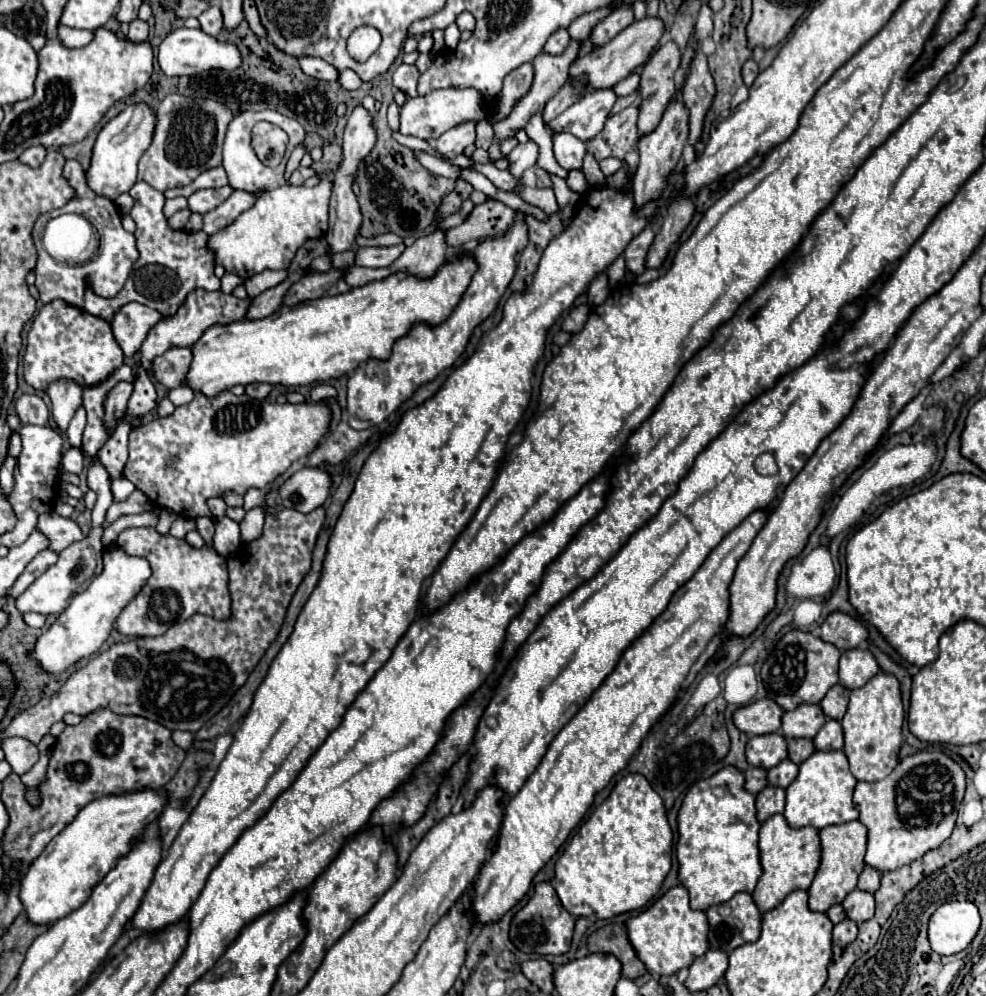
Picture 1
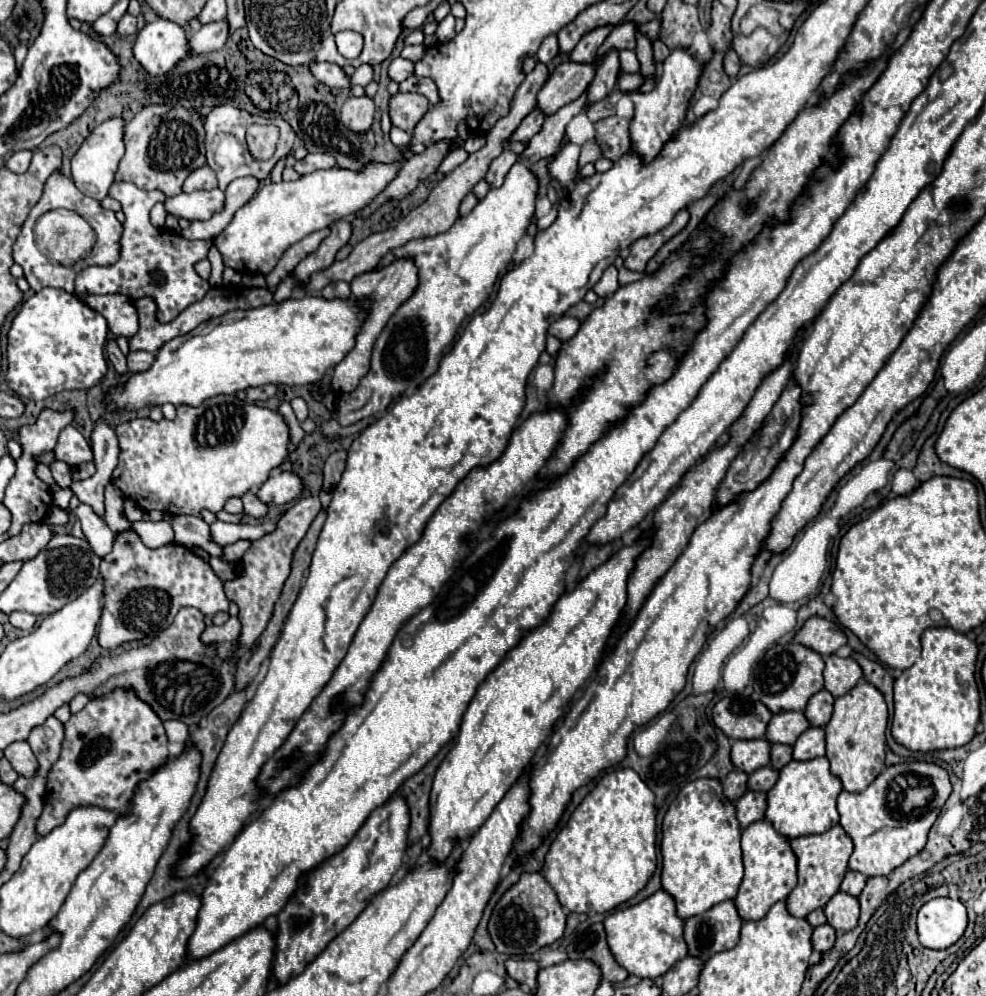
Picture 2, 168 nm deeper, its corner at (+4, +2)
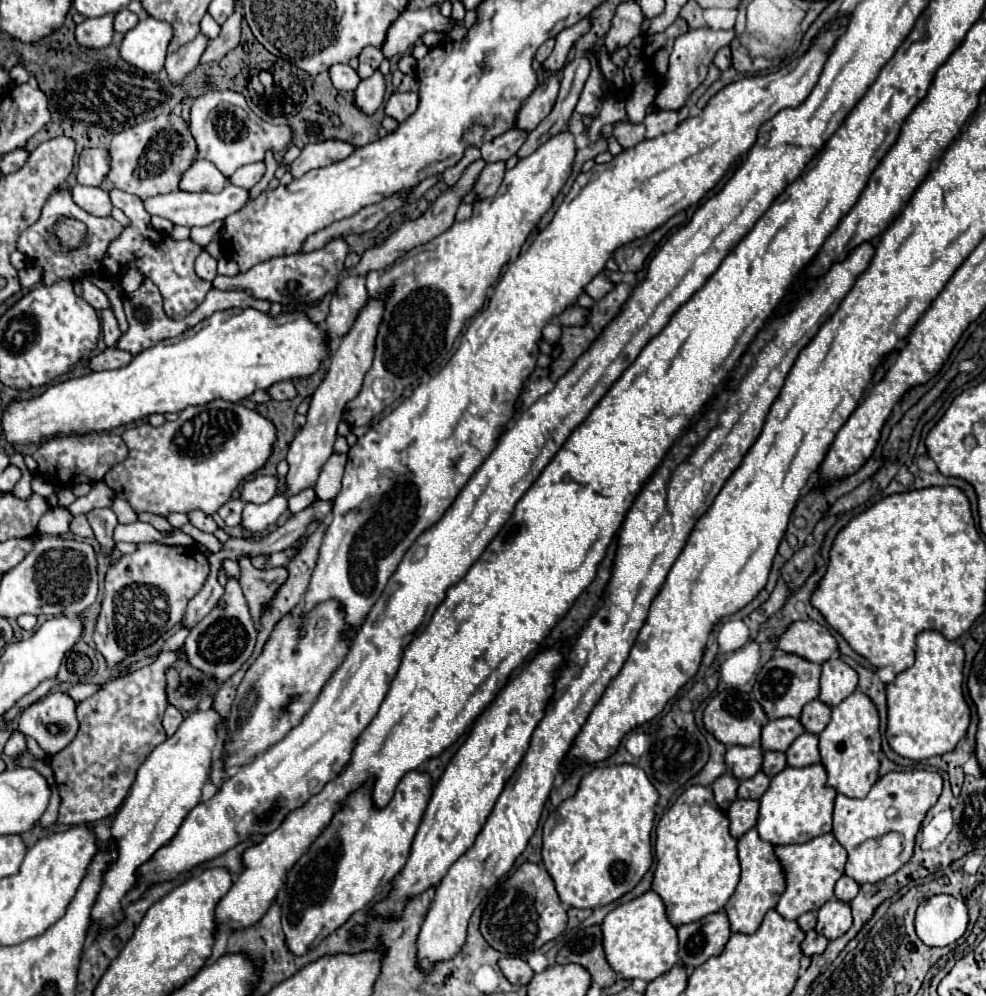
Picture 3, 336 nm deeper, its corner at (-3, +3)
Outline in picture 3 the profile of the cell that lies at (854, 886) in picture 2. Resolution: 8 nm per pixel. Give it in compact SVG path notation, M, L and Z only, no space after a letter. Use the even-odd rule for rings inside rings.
M842 876L834 888L834 896L842 902L852 902L858 892L860 892L860 884L856 884L856 880L852 880L850 876Z

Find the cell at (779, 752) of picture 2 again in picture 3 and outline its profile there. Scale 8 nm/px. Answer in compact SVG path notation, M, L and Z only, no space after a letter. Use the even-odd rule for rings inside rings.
M766 752L762 770L772 778L786 768L786 754L784 752Z

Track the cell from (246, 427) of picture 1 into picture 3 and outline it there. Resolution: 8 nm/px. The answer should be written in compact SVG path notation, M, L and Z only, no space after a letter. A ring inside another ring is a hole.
M214 400L204 406L182 410L178 420L166 422L164 426L158 428L154 428L148 422L140 426L132 426L122 434L122 440L128 446L128 456L124 462L116 464L104 476L104 482L114 490L118 498L128 500L136 512L152 512L166 516L168 512L188 514L200 508L206 514L214 514L222 504L230 500L232 492L250 474L264 468L264 464L272 454L272 446L276 442L276 426L272 420L264 418L256 410L250 410L242 404Z

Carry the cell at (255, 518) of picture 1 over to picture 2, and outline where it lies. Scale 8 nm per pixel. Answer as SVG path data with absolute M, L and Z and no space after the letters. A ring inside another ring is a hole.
M237 541L237 543L233 543L233 545L227 545L225 549L223 549L223 553L225 553L225 557L223 557L223 561L227 561L227 563L235 563L237 559L241 559L241 555L245 553L245 549L249 549L249 541Z

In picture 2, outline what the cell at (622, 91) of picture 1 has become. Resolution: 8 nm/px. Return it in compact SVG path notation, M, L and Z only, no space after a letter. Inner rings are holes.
M627 49L621 51L619 59L621 59L621 69L625 73L639 73L639 61L637 61L637 57L635 57L633 51L627 51Z

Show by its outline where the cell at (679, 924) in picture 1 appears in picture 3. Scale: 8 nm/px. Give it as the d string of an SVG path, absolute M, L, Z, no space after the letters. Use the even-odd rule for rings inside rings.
M646 892L632 902L616 906L602 922L604 932L604 952L610 966L628 980L642 978L654 980L664 972L670 972L672 966L678 964L676 960L676 926L668 920L664 900L656 892Z

